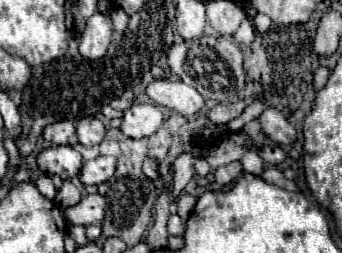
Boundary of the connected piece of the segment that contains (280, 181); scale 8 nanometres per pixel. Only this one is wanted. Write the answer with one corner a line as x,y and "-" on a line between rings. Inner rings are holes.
272,166
270,168
265,169
261,177
266,182
274,184
278,187
281,187
293,192
300,191
297,184
292,180
286,179
283,172
276,166

